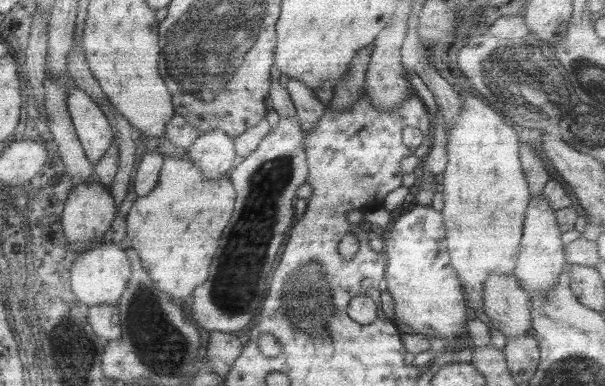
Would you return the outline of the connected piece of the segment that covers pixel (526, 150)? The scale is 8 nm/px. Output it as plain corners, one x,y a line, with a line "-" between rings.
531,142
521,143
518,149
518,158
529,188
529,195
539,196
542,194
543,186
551,178
543,166
536,145

